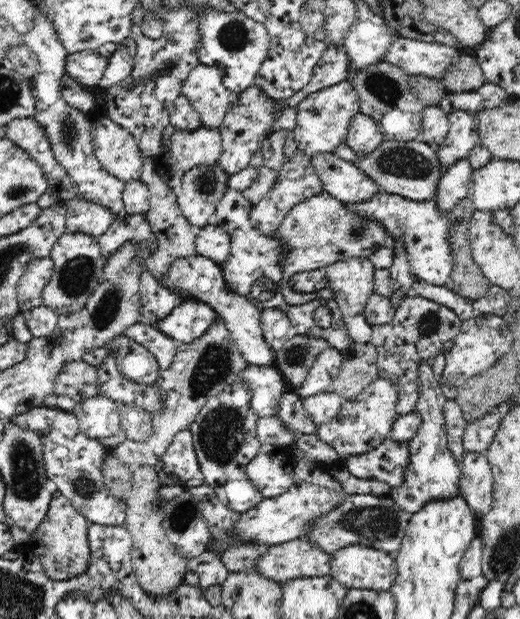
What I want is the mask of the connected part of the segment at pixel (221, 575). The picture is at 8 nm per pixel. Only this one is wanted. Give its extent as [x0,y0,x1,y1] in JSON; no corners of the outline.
[187,550,230,590]

